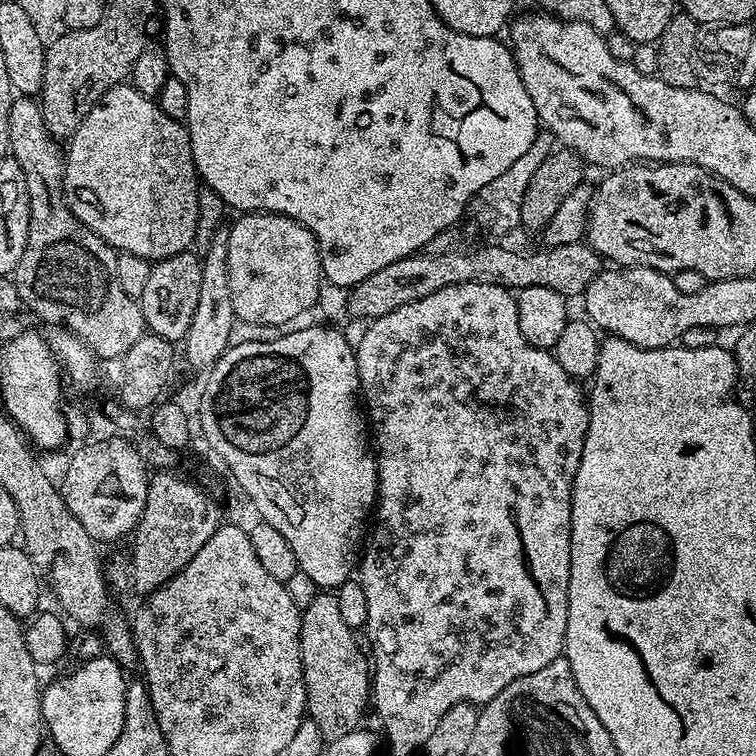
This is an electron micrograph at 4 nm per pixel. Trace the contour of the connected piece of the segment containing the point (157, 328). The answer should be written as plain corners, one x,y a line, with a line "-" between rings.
195,251
179,252
165,260
152,264
150,278
140,295
140,309
147,331
173,342
183,341
190,330
194,309
198,306
198,294
202,290
201,257

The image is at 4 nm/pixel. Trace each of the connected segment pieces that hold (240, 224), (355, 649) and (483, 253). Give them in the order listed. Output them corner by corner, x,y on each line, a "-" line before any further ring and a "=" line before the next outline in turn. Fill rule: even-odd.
250,212
235,217
237,220
228,228
228,273
230,274
230,298
237,320
246,322
288,326
319,298
322,281
320,251
314,234
289,216
273,212
=
328,590
317,591
314,602
306,606
300,613
300,657
306,682
306,698
308,699
307,715
315,722
324,736
325,741
342,738
342,734
350,734
361,727
364,711
370,708
372,677
370,660
360,649
356,636
350,625
344,621
344,612
340,609
340,600
=
484,244
481,248
462,248
455,246
448,253
434,257
423,254
407,256
398,262
390,262
390,266
382,266
370,278
362,278
348,293
348,311
363,322
371,322
390,314
390,310
398,310
398,306
406,306
406,302
418,302
418,298
426,298
426,294
434,294
434,290
442,290
446,286
465,284
466,282
482,282
502,286
509,290
519,290
530,286
550,286
550,290
564,292
564,255
558,248
545,247
544,252
532,252
523,256
512,248
499,248
496,244

